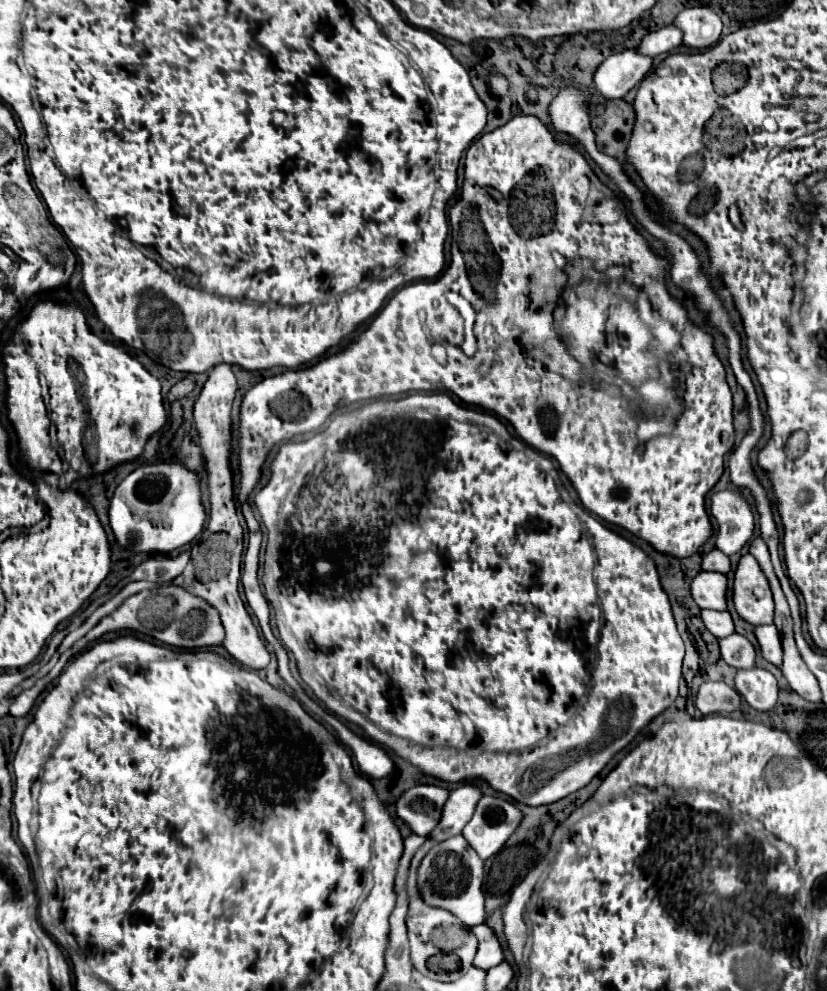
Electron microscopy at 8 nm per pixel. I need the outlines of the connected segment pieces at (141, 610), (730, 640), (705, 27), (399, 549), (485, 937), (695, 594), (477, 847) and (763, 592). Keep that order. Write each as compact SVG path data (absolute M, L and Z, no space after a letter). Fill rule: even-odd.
M162 586L160 590L144 590L136 596L130 596L114 614L102 618L84 638L80 638L66 654L62 654L54 666L52 672L38 680L36 686L32 686L30 690L24 690L20 696L14 698L12 702L12 708L10 708L10 714L12 716L26 716L36 698L44 692L44 688L57 679L64 670L65 664L70 659L70 656L74 656L76 652L81 652L82 649L87 648L90 642L97 641L100 636L108 634L108 632L122 632L122 630L128 630L128 632L138 632L138 634L146 634L162 644L168 644L168 646L174 646L174 648L184 648L184 650L194 650L194 648L204 648L204 646L214 646L214 644L220 644L220 640L224 640L224 628L220 624L220 616L218 612L210 606L210 604L204 604L204 600L184 592L184 588L178 588L178 586Z
M732 634L720 640L720 654L726 664L734 668L752 668L756 650L754 646L740 634Z
M706 6L682 10L676 16L674 26L684 32L684 44L696 50L714 46L720 40L720 32L722 32L720 16Z
M414 394L404 400L374 400L358 410L334 416L324 432L308 440L280 446L270 466L272 476L268 484L254 494L254 506L268 530L262 576L264 592L276 614L280 642L296 658L300 676L309 690L332 714L360 726L370 740L388 746L412 766L420 768L422 774L454 784L486 780L496 792L508 794L518 804L552 804L584 788L652 718L674 704L682 678L684 642L676 630L672 606L660 584L656 564L640 546L604 526L582 506L578 506L578 516L582 519L578 518L570 504L564 504L554 478L546 474L534 458L522 450L514 450L508 440L486 430L508 430L496 416L474 410L478 422L484 424L482 428L476 422L460 422L452 416L442 416L436 408L422 406L434 404L432 400L446 404L452 398L446 394L430 394L430 398L428 394ZM344 452L362 456L372 466L374 478L344 478L340 474ZM288 632L292 632L296 640L288 640ZM590 648L594 654L588 660ZM336 696L346 704L340 704ZM550 734L554 734L554 738L550 738L546 746L536 746Z
M478 924L470 930L478 938L478 952L474 956L474 966L480 970L490 970L504 960L502 946L494 932L486 924Z
M700 572L692 580L692 598L700 608L726 610L726 576L720 572Z
M482 796L462 836L482 860L488 860L504 846L520 820L522 812L514 804L498 796Z
M744 554L738 560L732 590L734 590L732 600L742 620L750 622L752 626L772 624L772 612L774 612L772 592L754 556Z

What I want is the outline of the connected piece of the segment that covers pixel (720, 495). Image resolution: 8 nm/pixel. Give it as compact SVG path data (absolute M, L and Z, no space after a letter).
M716 492L710 498L710 514L718 522L716 548L724 554L738 552L754 530L754 514L748 502L738 492Z

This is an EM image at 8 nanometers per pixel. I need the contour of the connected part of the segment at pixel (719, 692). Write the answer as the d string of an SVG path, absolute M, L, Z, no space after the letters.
M704 682L696 696L696 708L702 714L734 712L740 706L740 694L724 682Z

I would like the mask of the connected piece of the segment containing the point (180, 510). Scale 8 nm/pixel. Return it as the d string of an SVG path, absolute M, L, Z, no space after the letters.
M148 464L136 468L116 488L110 502L110 528L116 542L132 552L172 552L192 542L204 528L206 510L200 502L200 484L194 472L176 464Z

